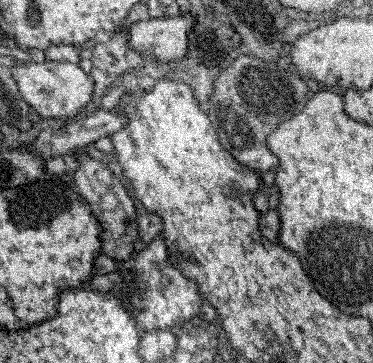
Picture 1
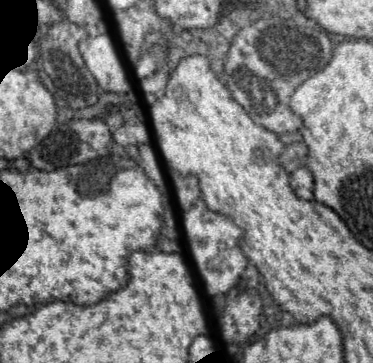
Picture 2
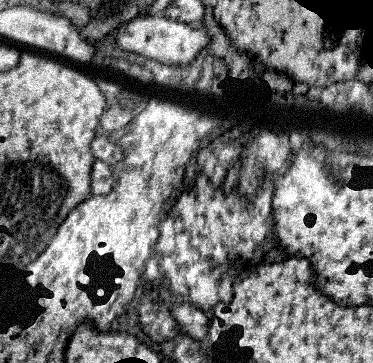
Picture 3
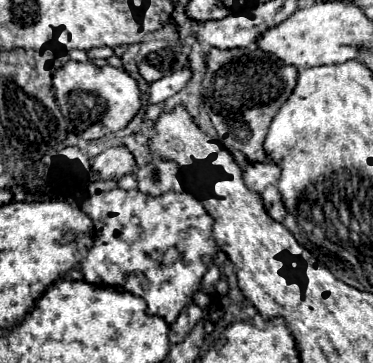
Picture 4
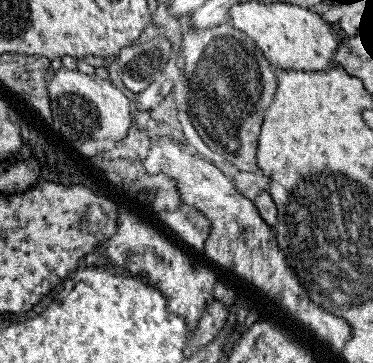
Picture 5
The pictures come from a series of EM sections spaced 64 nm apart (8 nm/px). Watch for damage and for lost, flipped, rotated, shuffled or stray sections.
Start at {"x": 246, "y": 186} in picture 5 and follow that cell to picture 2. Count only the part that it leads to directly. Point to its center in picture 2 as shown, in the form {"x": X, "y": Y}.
{"x": 294, "y": 156}

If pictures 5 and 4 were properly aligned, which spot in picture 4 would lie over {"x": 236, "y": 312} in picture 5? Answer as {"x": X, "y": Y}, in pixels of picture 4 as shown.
{"x": 210, "y": 312}

